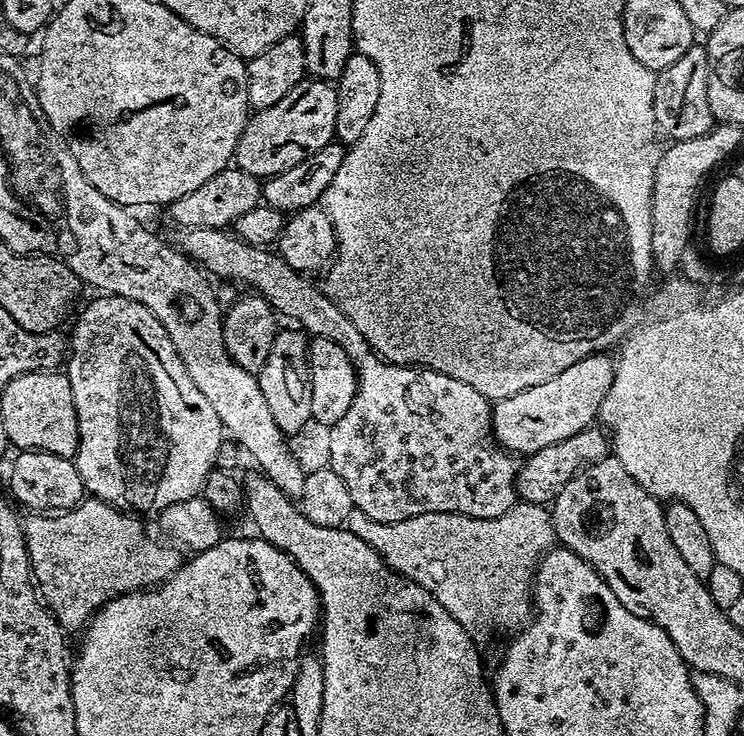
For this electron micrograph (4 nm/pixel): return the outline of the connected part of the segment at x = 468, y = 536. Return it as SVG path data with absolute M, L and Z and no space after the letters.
M517 502L498 518L470 518L457 512L443 512L418 514L418 518L389 524L374 522L374 518L366 518L362 510L352 508L346 527L370 545L389 568L430 590L444 609L476 638L492 636L495 632L515 633L529 619L534 608L532 586L536 566L540 557L557 543L551 511L542 504L523 502Z

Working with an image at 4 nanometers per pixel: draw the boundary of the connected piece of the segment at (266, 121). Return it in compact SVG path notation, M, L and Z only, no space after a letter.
M305 78L281 98L261 112L253 111L248 125L238 138L234 157L235 167L257 178L267 178L290 166L298 166L322 146L333 143L338 118L338 98L335 87L329 81Z

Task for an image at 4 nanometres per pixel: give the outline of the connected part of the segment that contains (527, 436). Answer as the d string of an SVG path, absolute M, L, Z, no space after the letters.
M593 354L574 362L562 374L554 374L550 382L542 382L542 386L530 386L530 390L522 390L510 398L502 398L492 404L492 435L495 443L513 454L527 458L546 446L554 446L554 442L562 442L566 438L574 438L582 430L593 427L599 417L600 407L610 394L610 386L614 382L616 360L608 354Z

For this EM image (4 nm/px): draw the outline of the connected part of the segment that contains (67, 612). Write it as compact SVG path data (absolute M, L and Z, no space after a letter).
M85 498L80 501L76 507L71 508L69 512L59 514L32 514L23 521L22 529L24 532L24 545L28 548L28 562L32 568L32 579L38 589L39 595L42 597L43 603L49 612L55 616L57 623L65 630L71 628L83 629L91 620L92 615L99 610L106 602L110 602L116 596L124 596L127 592L139 592L146 588L151 588L165 580L180 567L181 557L176 557L177 553L171 547L165 546L163 543L155 544L150 537L144 533L144 528L139 524L135 515L127 512L121 512L118 508L111 508L108 504L103 504L101 500L95 498Z

